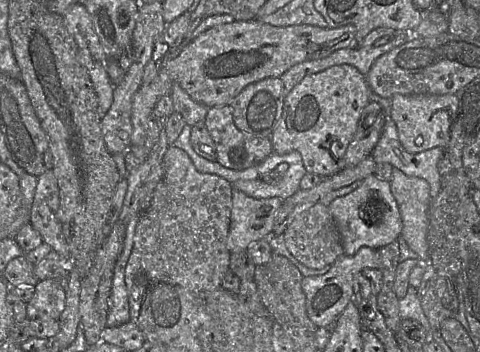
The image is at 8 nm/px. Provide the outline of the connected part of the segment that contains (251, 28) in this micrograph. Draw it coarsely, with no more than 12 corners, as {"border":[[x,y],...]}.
{"border":[[212,27],[133,98],[132,146],[179,84],[229,104],[247,85],[354,48],[356,27]]}

